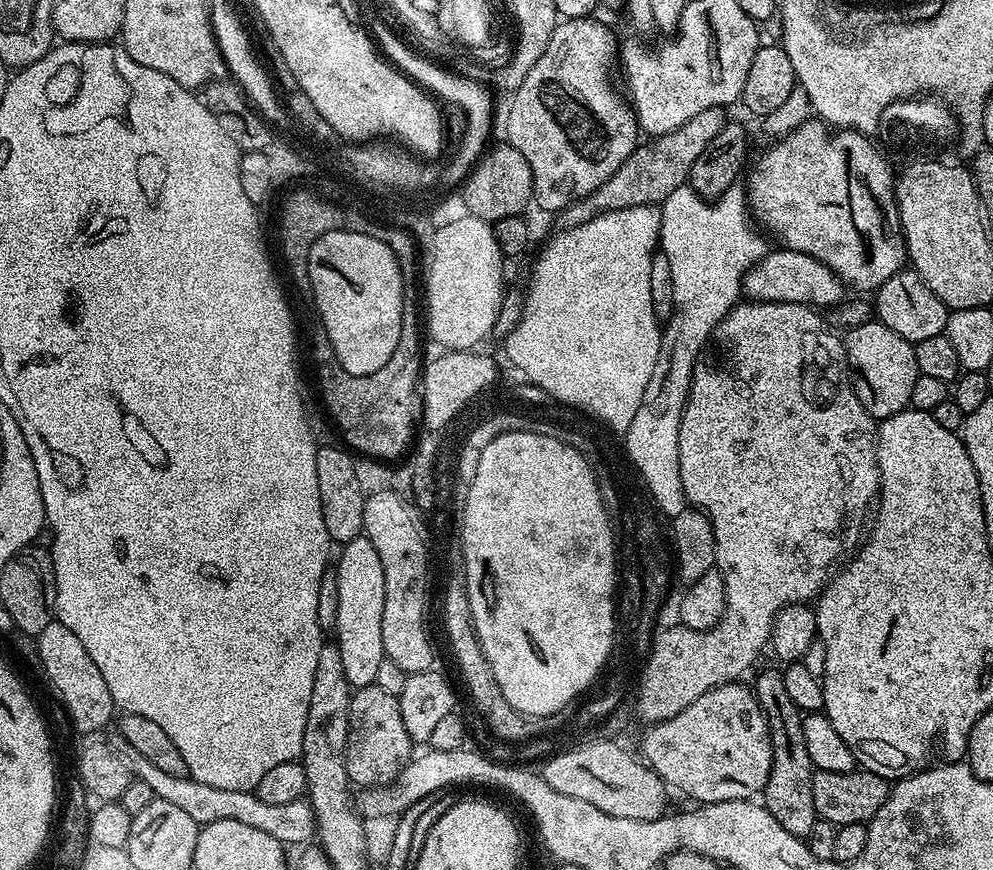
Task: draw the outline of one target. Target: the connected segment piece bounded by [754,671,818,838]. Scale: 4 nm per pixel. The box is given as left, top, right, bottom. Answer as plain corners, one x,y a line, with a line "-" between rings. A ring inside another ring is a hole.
779,671
762,673
757,678
756,684
754,683
754,695
765,720
768,721
768,737
772,743
772,765
762,793
762,803
770,810
770,814
774,814
774,818
778,818
783,828
790,830
790,834
806,838
818,817
814,810
814,794
812,793
814,769
810,762
810,754
806,754
806,741
802,738
802,726
800,725
802,713
794,706
794,702
790,702
790,694
786,694
784,678

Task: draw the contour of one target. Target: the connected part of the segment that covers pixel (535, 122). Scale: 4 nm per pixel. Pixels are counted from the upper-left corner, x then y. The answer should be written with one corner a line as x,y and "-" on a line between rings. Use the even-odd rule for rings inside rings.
596,18
561,19
552,31
546,50
542,50
542,58
530,66
530,74
526,74
511,93
512,105
504,124
508,131
506,140
514,150
518,150
518,154
522,154
522,158
526,158
526,162
530,162
535,207
556,214
576,200
592,195
637,148
635,115
622,96
620,101
619,94
608,85
607,64
611,58
613,61
612,34

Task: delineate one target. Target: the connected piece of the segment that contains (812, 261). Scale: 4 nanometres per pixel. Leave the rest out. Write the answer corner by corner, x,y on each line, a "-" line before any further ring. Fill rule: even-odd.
783,246
777,249
777,252
776,249
770,250
744,276
742,292
747,299
807,304
820,310
831,310
845,299
844,281
838,279
822,262
818,262
816,258
810,258
810,254
802,254

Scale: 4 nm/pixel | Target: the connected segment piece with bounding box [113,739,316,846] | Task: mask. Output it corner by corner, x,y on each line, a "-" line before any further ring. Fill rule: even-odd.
117,739
113,752
133,779
138,779
150,786
153,795
160,800
168,801
174,806
181,807
186,814
190,815
196,824
201,826
210,822
234,820
243,822
255,829
277,835
280,843
285,846
291,844
307,845
316,834
316,818
311,803
305,797
300,797
285,805
271,805
262,801
256,794
246,791
218,790
217,787
208,786
193,780
191,777
172,776
163,773
158,766
154,766
148,758
133,750
125,740

